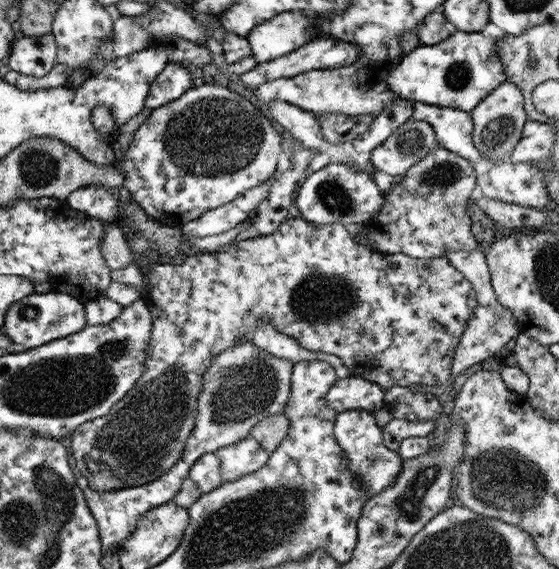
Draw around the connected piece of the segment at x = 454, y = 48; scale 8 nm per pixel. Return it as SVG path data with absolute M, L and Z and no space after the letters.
M450 30L450 34L443 41L430 46L418 45L407 52L407 55L403 56L403 61L388 75L388 86L400 99L423 102L435 107L459 109L469 114L492 89L506 80L502 61L496 54L496 41L498 38L486 36L481 32Z

